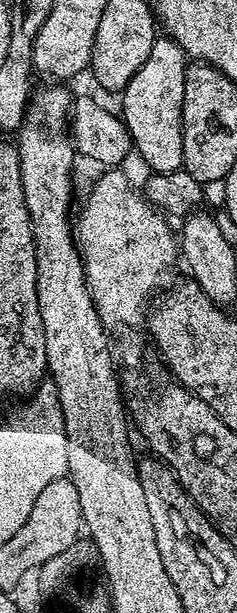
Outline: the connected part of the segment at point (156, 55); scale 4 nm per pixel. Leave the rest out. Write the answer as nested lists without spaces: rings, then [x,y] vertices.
[[[159,37],[151,45],[151,53],[147,53],[147,61],[139,65],[139,73],[131,77],[131,81],[119,95],[121,99],[119,114],[129,131],[132,150],[150,167],[148,170],[154,175],[175,173],[183,168],[183,85],[186,66],[185,50],[174,39]]]

